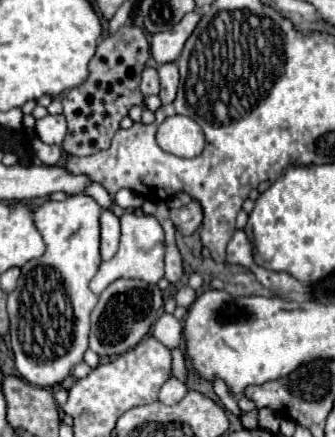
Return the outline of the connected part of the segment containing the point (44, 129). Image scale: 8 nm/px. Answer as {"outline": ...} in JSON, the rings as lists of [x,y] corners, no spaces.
{"outline":[[[47,114],[45,118],[37,120],[35,130],[37,130],[37,136],[39,136],[45,144],[57,144],[57,146],[61,146],[63,138],[65,138],[65,132],[67,132],[65,116],[63,116],[63,114],[57,114],[57,116]]]}

